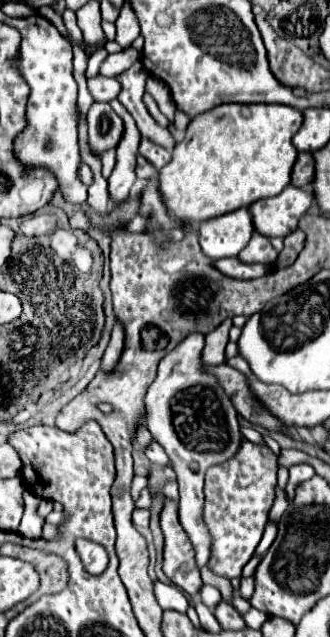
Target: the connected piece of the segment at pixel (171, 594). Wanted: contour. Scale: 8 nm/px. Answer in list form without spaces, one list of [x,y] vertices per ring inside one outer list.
[[[155,581],[154,594],[156,601],[160,603],[162,609],[174,609],[174,611],[186,613],[186,609],[188,609],[188,599],[184,597],[184,593],[182,593],[176,585]]]

